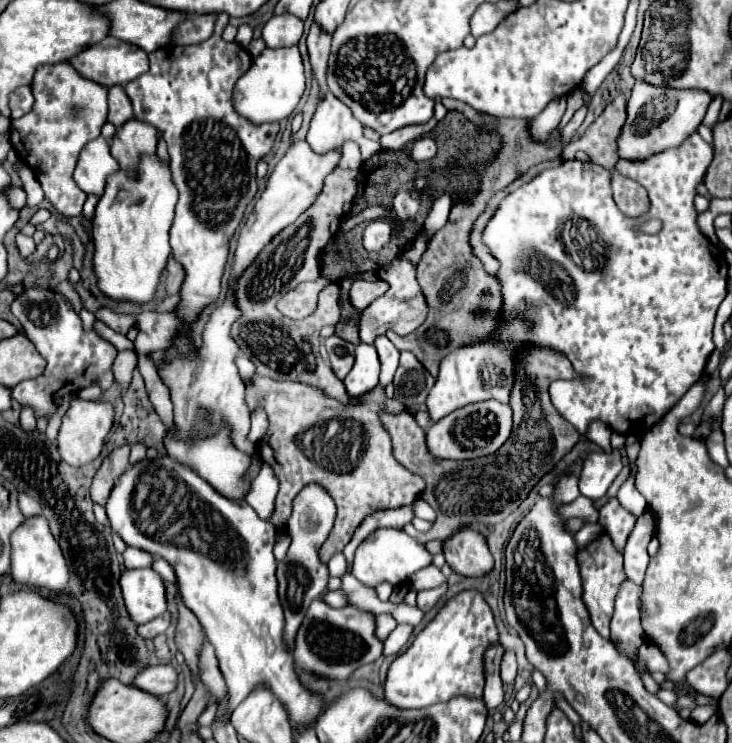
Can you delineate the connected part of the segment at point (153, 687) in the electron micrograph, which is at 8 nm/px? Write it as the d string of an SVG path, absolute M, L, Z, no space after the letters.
M148 665L132 683L150 695L162 697L176 689L176 669L172 669L172 665Z

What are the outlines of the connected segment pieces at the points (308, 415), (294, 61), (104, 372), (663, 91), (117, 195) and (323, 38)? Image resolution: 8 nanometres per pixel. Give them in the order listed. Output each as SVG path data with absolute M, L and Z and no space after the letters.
M254 375L246 383L250 413L262 407L268 415L268 431L258 443L258 453L280 481L276 507L270 517L270 523L276 525L276 535L286 531L290 503L308 483L322 485L336 503L334 527L318 551L322 563L328 563L334 553L344 549L364 517L378 509L410 505L424 491L424 481L394 459L390 435L378 423L378 411L404 411L406 407L396 399L386 399L382 387L360 399L366 399L366 405L342 405L314 387L274 381L262 375Z
M266 47L252 63L252 67L238 79L234 87L234 107L236 111L250 119L252 123L272 123L286 119L298 105L306 87L304 79L304 65L298 51L294 47L280 47L270 49Z
M32 285L10 303L10 311L20 321L24 335L36 345L38 353L48 361L40 377L22 381L12 389L12 397L22 405L32 405L36 417L50 417L62 403L64 393L76 393L78 389L88 387L92 379L96 379L104 391L114 383L112 363L116 357L116 349L108 341L98 337L96 331L86 333L82 329L80 317L62 293L56 293L48 287Z
M636 81L626 103L626 123L618 137L618 157L642 161L648 155L682 145L702 123L710 101L712 95L706 91L678 91Z
M140 155L136 173L118 169L114 175L110 175L104 195L100 197L96 211L94 211L92 235L94 235L94 245L96 245L94 271L98 275L98 287L114 301L142 303L142 301L150 301L156 295L160 273L166 265L166 259L170 257L168 231L172 227L176 201L178 201L178 189L172 181L170 163L162 161L158 155Z
M314 21L308 33L308 53L310 53L310 63L314 77L318 79L322 87L322 97L326 93L326 65L328 65L328 55L330 55L330 39L332 33L322 31Z

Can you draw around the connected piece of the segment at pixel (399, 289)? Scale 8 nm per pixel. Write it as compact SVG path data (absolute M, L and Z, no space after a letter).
M396 257L392 263L378 269L378 277L388 281L390 289L360 313L358 327L360 327L362 343L374 343L374 339L378 335L386 335L386 331L390 331L390 329L398 331L398 335L412 333L426 319L426 313L428 313L426 299L416 281L416 267L406 257Z

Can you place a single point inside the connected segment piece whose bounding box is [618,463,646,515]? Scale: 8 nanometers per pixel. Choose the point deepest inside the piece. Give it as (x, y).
(629, 497)

